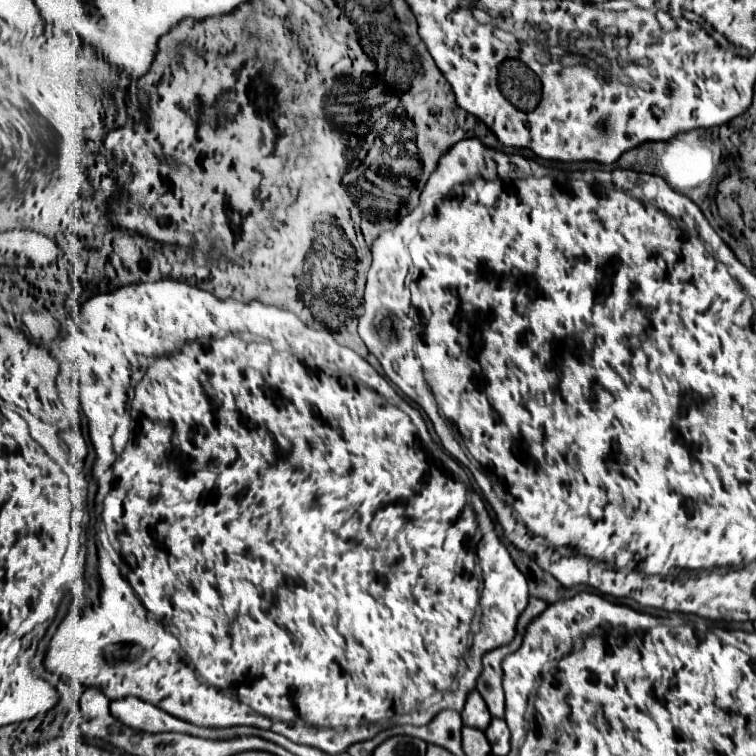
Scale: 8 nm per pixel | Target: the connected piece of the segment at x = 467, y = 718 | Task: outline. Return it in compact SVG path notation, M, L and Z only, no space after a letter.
M472 691L468 695L466 707L464 707L464 711L460 715L462 715L462 723L466 727L476 727L476 729L482 729L482 731L492 721L492 715L490 715L490 711L488 711L488 707L486 707L486 703L484 703L484 699L482 699L482 695L478 691Z

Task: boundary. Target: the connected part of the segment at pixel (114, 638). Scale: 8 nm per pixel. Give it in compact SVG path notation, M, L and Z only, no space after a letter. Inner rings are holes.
M160 279L160 281L154 281L154 283L134 283L134 285L124 285L124 287L118 287L118 289L114 289L114 291L110 291L110 293L100 293L100 295L94 295L94 297L92 297L92 299L88 299L88 301L86 301L86 303L84 303L84 305L82 305L82 311L80 311L80 315L78 315L78 317L72 317L72 319L70 319L70 321L68 321L68 335L66 335L66 337L64 337L64 339L62 339L62 341L60 341L60 349L62 349L62 351L74 351L74 353L76 353L76 357L74 357L74 359L76 359L76 367L78 367L78 371L74 371L74 375L72 375L72 381L74 381L74 389L76 389L76 391L78 391L78 397L80 397L80 405L82 405L82 411L84 411L84 415L86 415L86 419L88 419L88 427L90 427L90 421L92 421L92 427L90 427L90 441L92 441L92 447L94 447L94 451L96 451L96 461L94 461L94 465L93 465L93 467L92 467L92 476L93 476L93 478L94 478L94 477L112 477L112 485L110 485L110 489L108 489L108 491L106 491L106 495L104 495L104 497L98 497L98 489L97 489L97 494L96 494L96 503L97 503L97 505L99 505L99 504L101 504L101 502L102 502L102 501L103 501L103 499L104 499L104 498L105 498L105 497L106 497L106 499L104 499L104 511L102 511L102 519L104 519L104 525L106 525L106 531L108 531L108 537L110 537L110 543L112 543L112 547L114 547L114 549L116 549L116 551L118 551L118 555L120 555L120 559L122 559L122 565L124 565L124 575L126 575L126 579L128 579L128 583L130 583L130 585L132 585L132 587L134 587L134 593L136 593L136 595L138 595L138 597L136 597L136 595L126 595L126 599L130 599L130 603L138 603L138 599L142 599L142 601L140 601L140 603L142 603L142 605L140 605L140 603L138 603L138 613L122 613L122 615L120 615L120 613L118 613L118 617L116 617L116 615L110 615L110 611L106 611L106 607L102 607L102 595L98 595L98 603L96 603L96 605L92 605L92 607L86 607L86 609L80 609L80 607L76 607L76 603L74 603L74 601L72 601L72 603L70 603L70 613L68 613L68 615L66 615L66 617L64 617L64 619L62 619L62 623L60 623L60 625L58 625L58 629L56 629L56 633L54 633L54 635L52 635L52 639L50 639L50 645L48 645L48 651L46 651L46 657L44 657L44 667L46 667L46 669L48 669L48 671L50 671L50 673L58 673L58 675L64 675L64 677L70 677L70 679L74 679L74 681L80 681L80 683L82 683L82 685L84 685L84 687L96 687L96 689L100 689L100 691L102 691L102 693L104 693L104 695L106 695L106 697L108 697L108 699L112 699L112 701L114 701L114 699L126 699L126 697L138 697L138 699L142 699L142 701L148 701L148 703L152 703L152 705L156 705L156 707L160 707L160 709L162 709L162 711L166 711L166 713L170 713L170 715L174 715L174 717L178 717L178 719L184 719L184 721L190 721L190 723L194 723L194 725L198 725L198 727L236 727L236 725L250 725L250 727L258 727L258 729L270 729L270 731L274 731L274 733L280 733L280 735L284 735L284 737L288 737L288 739L290 739L290 741L294 741L294 743L302 743L302 745L310 745L310 747L318 747L318 749L322 749L322 751L326 751L326 753L330 753L330 755L340 755L340 753L346 753L346 751L348 751L348 747L350 747L350 745L354 745L354 743L362 743L362 741L368 741L368 739L374 739L374 735L378 735L378 733L380 733L380 731L384 731L384 729L387 729L387 728L388 728L388 727L389 727L389 726L391 726L391 725L400 725L400 724L402 724L402 725L403 725L403 724L410 724L410 723L414 723L414 721L416 721L416 719L412 719L412 721L410 721L410 713L414 713L414 711L418 711L418 709L420 709L420 705L422 705L422 703L424 703L424 701L426 701L426 699L428 699L428 697L430 697L430 695L434 695L434 693L436 693L436 691L442 691L442 693L444 693L444 691L448 691L448 689L450 689L450 685L452 685L452 683L454 683L454 679L456 679L456 675L458 675L458 665L460 665L460 661L462 661L462 659L464 659L464 657L466 657L466 655L468 655L468 651L470 651L470 655L468 655L468 659L466 659L466 669L464 669L464 673L462 673L462 677L460 677L460 679L458 679L458 687L462 687L462 691L472 691L472 689L476 689L476 681L478 681L478 677L480 677L480 675L482 675L482 657L484 657L484 655L486 655L486 653L488 653L488 651L492 651L492 649L496 649L496 647L502 647L502 645L506 645L506 643L510 643L510 641L512 641L512 639L514 639L514 635L516 635L516 625L518 625L518 619L520 619L520 615L522 615L522 611L524 611L524 609L526 609L526 607L528 607L528 599L530 599L530 593L528 593L528 581L526 581L526 577L524 577L524 575L522 575L522 573L520 573L520 569L518 569L518 567L516 567L516 565L514 565L514 561L512 561L512 557L510 557L510 553L508 553L508 549L506 549L506 547L504 547L504 545L502 545L502 541L500 541L500 539L498 539L498 535L496 535L496 531L494 531L494 523L492 523L492 519L490 519L490 515L488 515L488 509L486 509L486 505L484 505L484 501L482 501L482 499L480 499L480 495L474 495L474 497L472 497L472 503L474 503L474 509L472 509L472 505L470 505L470 487L468 487L468 483L466 483L466 477L468 477L468 475L466 475L466 471L464 471L464 469L462 469L462 467L460 467L460 465L458 465L458 461L456 461L456 459L454 459L454 457L450 457L450 455L448 455L448 453L446 453L446 451L444 451L444 449L442 449L442 445L436 445L436 443L434 443L434 441L432 441L432 437L430 437L430 436L431 436L431 434L430 434L430 433L429 433L429 431L428 431L428 429L427 429L427 426L426 426L426 423L425 423L425 421L424 421L424 419L423 419L423 417L422 417L422 415L421 415L421 413L420 413L420 411L419 411L419 410L418 410L418 409L417 409L417 408L415 408L415 407L412 407L412 406L413 406L413 405L412 405L412 404L410 404L410 403L409 403L409 402L408 402L408 401L407 401L407 400L406 400L406 399L405 399L405 400L404 400L404 399L403 399L403 398L402 398L402 397L400 397L400 396L399 396L399 395L398 395L398 394L397 394L397 392L396 392L396 391L395 391L395 390L394 390L394 389L393 389L393 386L392 386L392 385L391 385L391 384L390 384L390 383L389 383L389 382L387 382L387 381L386 381L386 379L384 379L384 377L382 377L382 375L380 375L380 373L378 373L378 371L376 371L376 369L374 369L374 367L372 367L372 365L370 365L370 363L368 363L368 361L364 361L364 359L362 359L362 357L360 357L360 355L358 355L358 353L356 353L356 351L352 351L352 349L348 349L348 347L344 347L344 345L340 345L340 343L336 343L336 339L334 339L334 337L332 337L332 335L330 335L330 333L328 333L328 331L316 331L316 329L314 329L314 328L311 328L311 327L306 327L306 325L304 325L304 323L302 323L302 321L300 321L300 319L298 319L298 317L296 317L296 315L294 315L294 313L290 313L290 311L284 311L284 309L278 309L278 307L274 307L274 305L266 305L266 303L260 303L260 301L258 301L258 299L252 299L252 301L248 301L248 303L243 303L243 302L239 302L239 301L236 301L236 300L234 300L234 299L232 299L232 298L229 298L229 299L224 299L224 301L220 301L220 299L218 299L218 297L214 297L214 295L212 295L212 293L208 293L208 291L202 291L202 289L198 289L198 287L194 287L194 285L188 285L188 283L184 283L184 281L178 281L178 279ZM144 357L156 357L156 359L152 359L152 361L150 361L150 363L148 363L148 365L146 365L146 367L144 367L144 377L142 377L142 379L140 379L140 383L138 383L138 385L136 385L136 387L134 387L134 399L132 399L132 401L130 401L130 403L128 403L128 387L130 387L130 375L132 375L132 371L136 371L136 369L140 369L140 367L142 367L142 363L140 363L140 361L142 361L142 359L144 359ZM118 423L124 423L124 427L128 427L128 423L130 423L130 439L128 439L128 443L126 443L126 447L124 447L124 451L122 451L122 453L120 453L120 457L118 457L118 459L116 459L116 463L114 463L114 449L112 449L112 435L114 435L114 433L116 433L116 429L118 429ZM478 527L480 527L480 531L482 531L482 541L480 541L480 543L478 543L478 551L474 551L474 547L472 547L472 541L474 541L474 535L476 535L476 529L478 529ZM476 553L478 553L478 561L480 561L480 567L482 567L482 573L484 573L484 589L482 589L482 599L480 599L480 583L482 583L482 581L480 581L480 577L476 577L476 573L474 573L474 567L476 567ZM478 603L480 603L480 607L482 607L482 629L480 629L480 633L476 633L476 635L474 635L474 645L472 645L472 649L470 649L470 641L468 641L468 637L470 637L470 625L472 625L472 617L474 617L474 613L476 613L476 607L478 607ZM166 629L168 629L168 631L170 631L170 633L172 633L172 635L174 635L174 639L178 639L178 645L180 645L180 649L182 649L182 651L184 651L184 657L182 657L182 651L172 651L172 643L166 643ZM114 643L134 643L134 647L142 647L142 655L130 655L130 663L112 663L112 667L106 667L106 665L108 665L108 663L106 663L106 659L102 659L102 651L106 651L106 647L112 647L112 645L114 645Z

